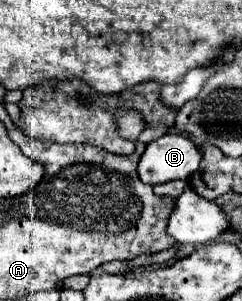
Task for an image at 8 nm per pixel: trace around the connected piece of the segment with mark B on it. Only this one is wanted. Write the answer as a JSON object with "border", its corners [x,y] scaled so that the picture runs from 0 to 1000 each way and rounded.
{"border":[[[686,442],[612,475],[570,542],[570,581],[612,615],[777,595],[826,548],[826,488],[760,449]]]}

